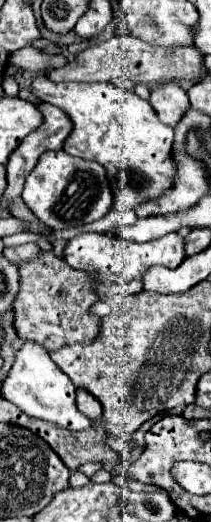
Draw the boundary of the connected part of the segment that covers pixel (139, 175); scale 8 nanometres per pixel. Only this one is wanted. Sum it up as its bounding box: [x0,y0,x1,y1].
[33,77,173,211]

